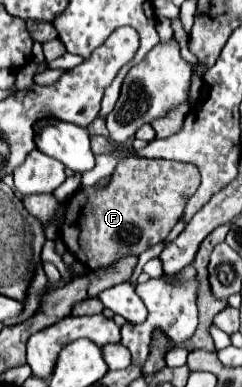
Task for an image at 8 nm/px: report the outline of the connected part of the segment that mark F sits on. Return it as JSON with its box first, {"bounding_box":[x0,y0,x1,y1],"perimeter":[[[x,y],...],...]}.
{"bounding_box":[59,156,199,268],"perimeter":[[[127,156],[123,158],[115,172],[113,180],[107,188],[97,190],[95,186],[85,188],[77,192],[67,204],[65,204],[65,216],[59,220],[59,230],[63,236],[63,242],[67,250],[77,256],[81,264],[87,268],[103,268],[109,266],[125,256],[139,256],[149,246],[161,242],[167,238],[175,222],[181,218],[187,200],[195,194],[199,186],[199,172],[193,164],[181,164],[175,160],[149,160],[139,156]]]}

